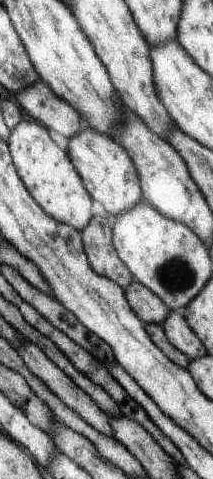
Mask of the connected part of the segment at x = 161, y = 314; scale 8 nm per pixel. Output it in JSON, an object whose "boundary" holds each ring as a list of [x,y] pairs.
{"boundary":[[[138,281],[126,288],[127,300],[131,308],[146,323],[162,325],[172,309],[164,303],[163,298],[158,297],[148,286],[142,285]]]}

